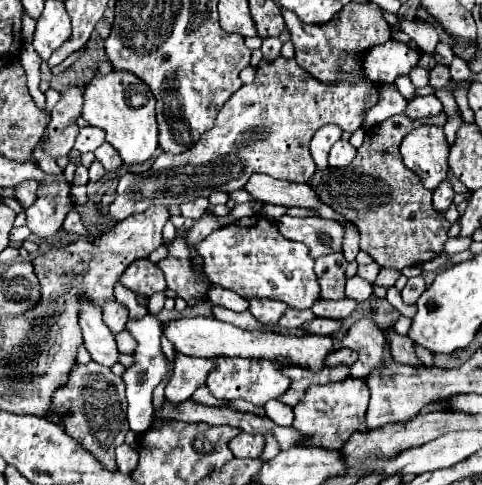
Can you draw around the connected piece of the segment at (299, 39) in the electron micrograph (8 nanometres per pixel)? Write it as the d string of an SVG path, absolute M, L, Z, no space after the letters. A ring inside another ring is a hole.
M348 2L338 14L338 18L318 26L300 22L294 12L288 12L284 8L282 14L286 18L286 26L292 34L292 42L296 48L296 64L300 68L306 68L306 72L310 72L322 84L336 84L336 74L340 72L366 78L366 74L362 72L362 56L372 46L390 40L390 26L384 20L384 12L374 2Z

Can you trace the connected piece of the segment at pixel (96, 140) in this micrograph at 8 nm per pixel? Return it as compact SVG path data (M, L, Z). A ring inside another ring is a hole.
M94 126L80 128L80 134L78 134L76 144L74 144L74 150L78 150L78 152L94 152L100 144L104 144L104 136L106 134L102 134Z

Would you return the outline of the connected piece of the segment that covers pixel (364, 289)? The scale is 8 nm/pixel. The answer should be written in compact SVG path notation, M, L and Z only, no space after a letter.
M354 276L346 282L346 298L354 300L354 302L364 302L366 298L370 298L372 294L372 284L366 282L360 276Z

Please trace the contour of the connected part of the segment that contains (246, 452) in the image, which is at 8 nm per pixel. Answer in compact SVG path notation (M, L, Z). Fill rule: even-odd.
M240 432L230 442L230 450L232 450L234 458L258 458L264 450L264 438L258 436L258 434Z

